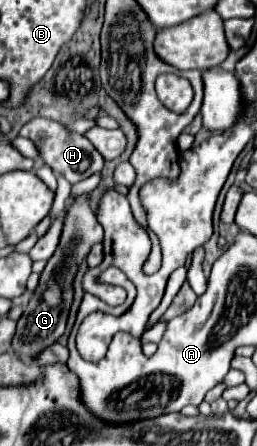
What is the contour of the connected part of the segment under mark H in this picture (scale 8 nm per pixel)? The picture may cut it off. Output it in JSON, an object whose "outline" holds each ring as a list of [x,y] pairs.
{"outline":[[[33,118],[29,120],[21,130],[19,134],[23,138],[29,138],[37,150],[39,150],[39,158],[57,174],[61,174],[65,180],[69,180],[71,184],[75,182],[81,182],[85,178],[89,178],[91,174],[97,174],[103,170],[103,156],[95,150],[95,146],[83,136],[83,134],[77,134],[73,130],[69,130],[65,124],[61,122],[55,122],[55,120],[49,120],[49,118]]]}

